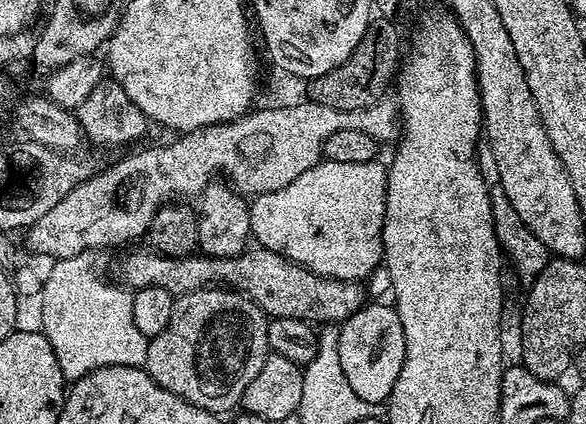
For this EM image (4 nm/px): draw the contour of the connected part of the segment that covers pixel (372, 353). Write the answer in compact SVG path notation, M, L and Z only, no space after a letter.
M366 304L365 308L339 325L340 366L347 375L347 382L351 383L359 398L371 404L388 402L405 358L403 323L399 323L396 308L386 305Z

